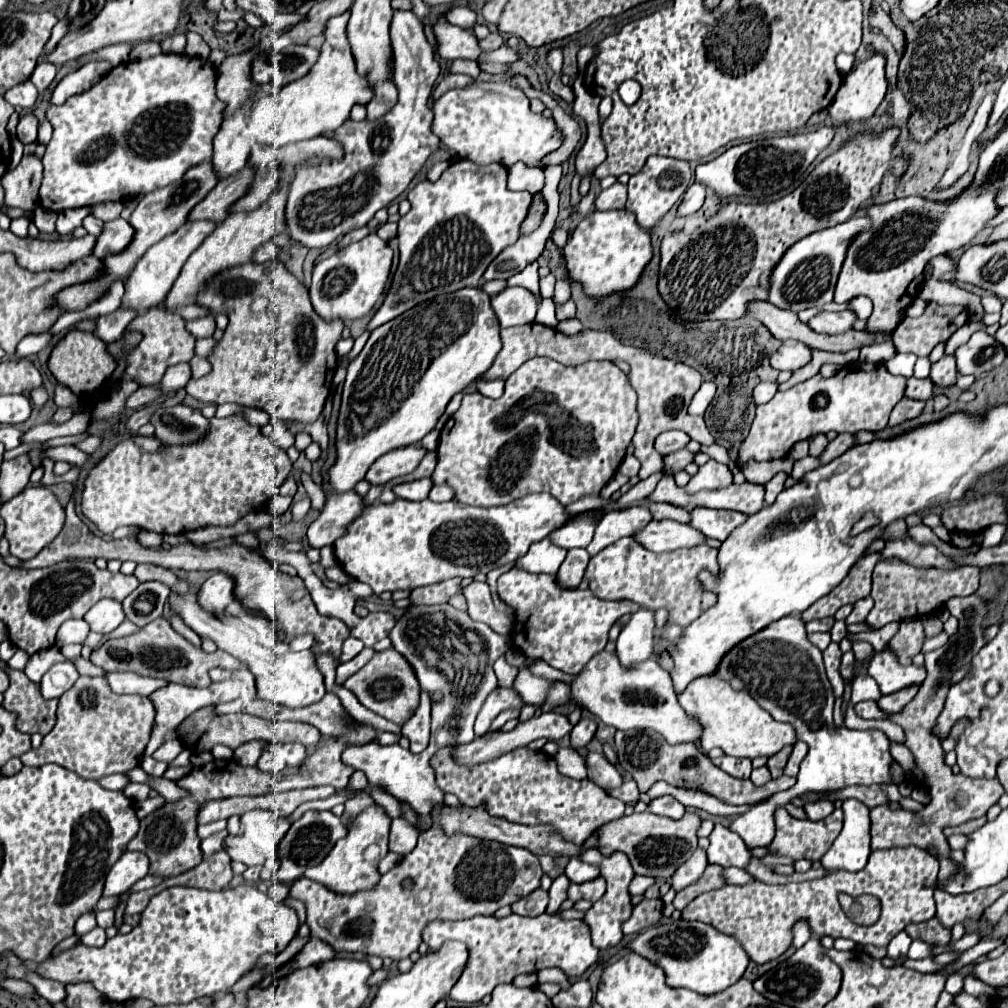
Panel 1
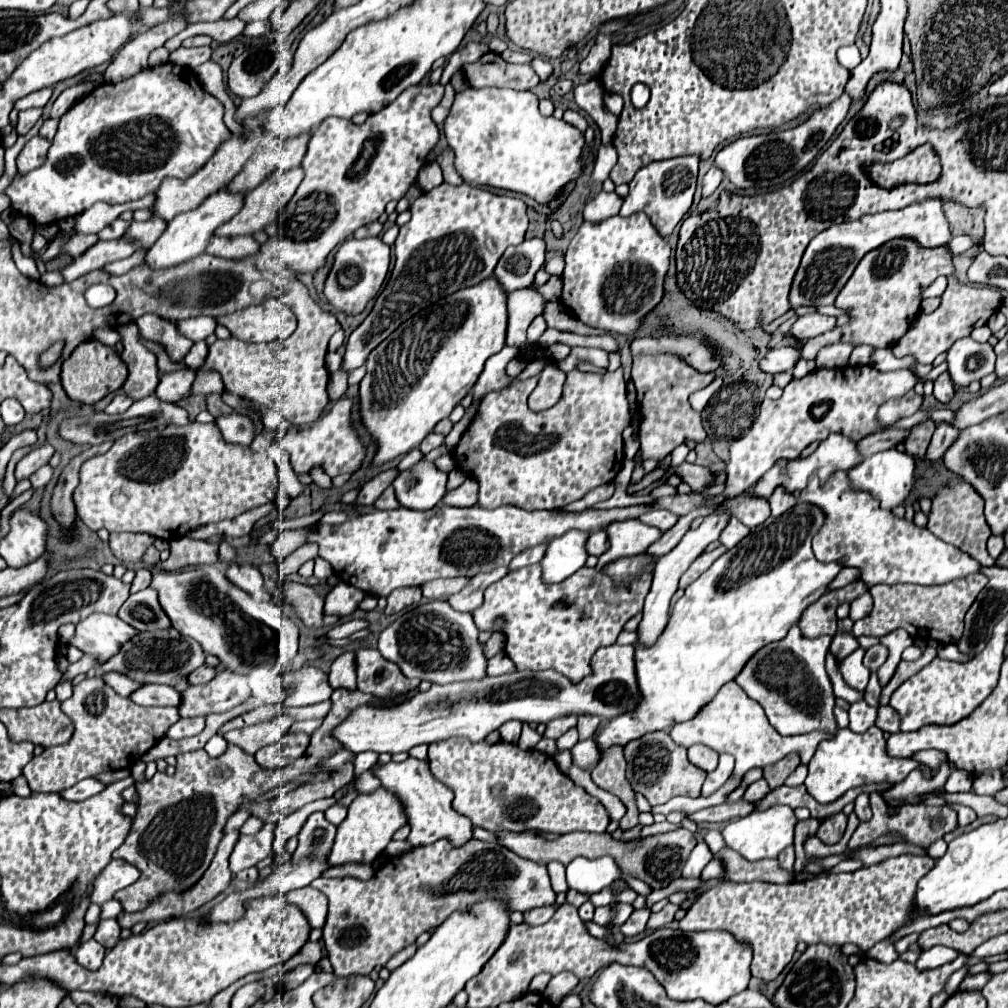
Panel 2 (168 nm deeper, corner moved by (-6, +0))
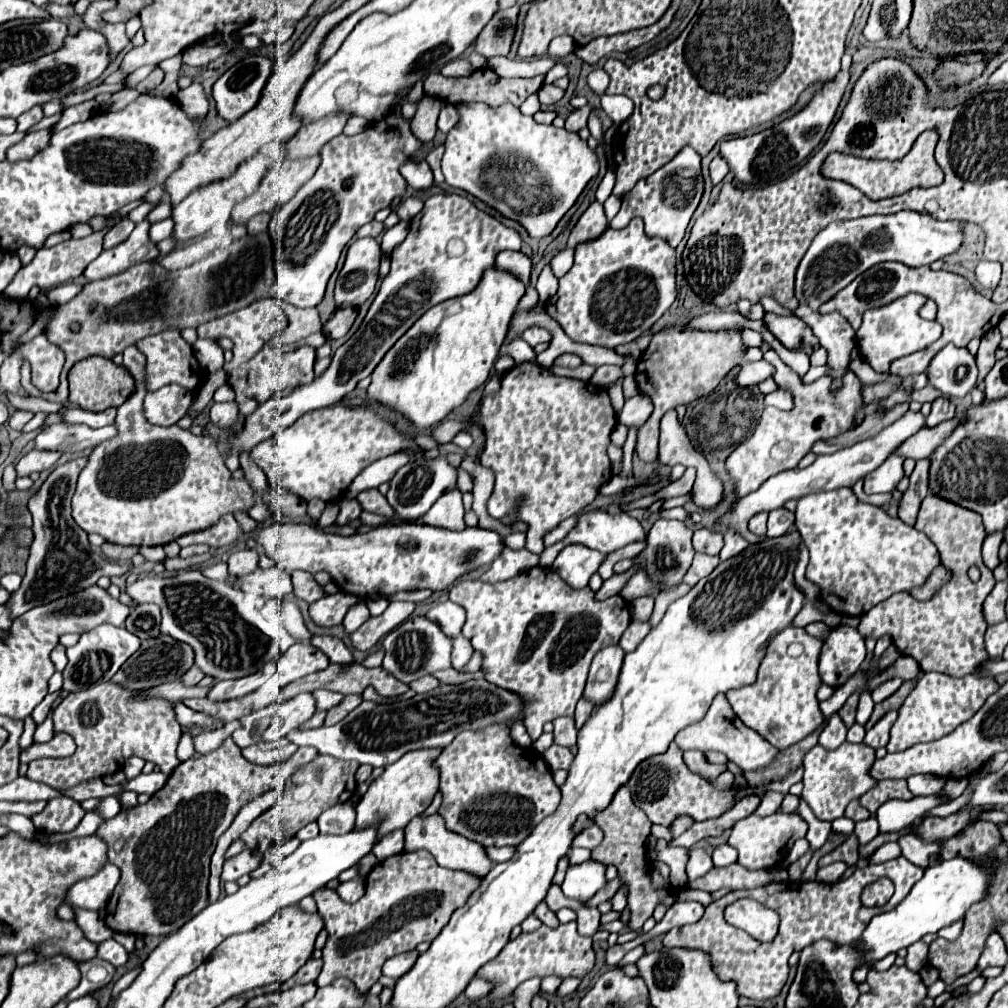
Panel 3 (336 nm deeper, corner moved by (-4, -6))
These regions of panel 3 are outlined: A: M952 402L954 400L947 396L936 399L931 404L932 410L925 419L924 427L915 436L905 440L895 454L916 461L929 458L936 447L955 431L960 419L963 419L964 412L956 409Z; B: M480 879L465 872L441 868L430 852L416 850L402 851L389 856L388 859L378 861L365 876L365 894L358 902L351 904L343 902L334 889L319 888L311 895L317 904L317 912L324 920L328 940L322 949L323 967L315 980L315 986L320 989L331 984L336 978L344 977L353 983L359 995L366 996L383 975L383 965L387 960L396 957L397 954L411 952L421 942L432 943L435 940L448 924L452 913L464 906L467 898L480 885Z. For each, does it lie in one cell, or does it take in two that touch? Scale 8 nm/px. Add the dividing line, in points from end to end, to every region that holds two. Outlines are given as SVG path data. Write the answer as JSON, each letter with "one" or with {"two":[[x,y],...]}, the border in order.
{"A":{"two":[[959,411],[951,419],[941,421],[933,427],[924,425]]},"B":"one"}

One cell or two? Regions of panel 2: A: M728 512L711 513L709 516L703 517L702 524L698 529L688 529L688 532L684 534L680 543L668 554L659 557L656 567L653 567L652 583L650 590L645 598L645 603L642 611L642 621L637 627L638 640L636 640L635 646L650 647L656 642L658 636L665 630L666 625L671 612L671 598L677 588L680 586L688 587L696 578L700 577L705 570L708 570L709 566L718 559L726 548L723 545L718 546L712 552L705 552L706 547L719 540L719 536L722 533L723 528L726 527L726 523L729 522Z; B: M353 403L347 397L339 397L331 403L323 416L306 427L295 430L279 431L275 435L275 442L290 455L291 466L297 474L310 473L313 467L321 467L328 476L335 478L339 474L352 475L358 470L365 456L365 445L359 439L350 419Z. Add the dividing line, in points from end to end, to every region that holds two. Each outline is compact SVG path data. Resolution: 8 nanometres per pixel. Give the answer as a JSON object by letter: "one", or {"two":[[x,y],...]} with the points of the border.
{"A":{"two":[[704,552],[681,574],[678,581],[680,585]]},"B":"one"}

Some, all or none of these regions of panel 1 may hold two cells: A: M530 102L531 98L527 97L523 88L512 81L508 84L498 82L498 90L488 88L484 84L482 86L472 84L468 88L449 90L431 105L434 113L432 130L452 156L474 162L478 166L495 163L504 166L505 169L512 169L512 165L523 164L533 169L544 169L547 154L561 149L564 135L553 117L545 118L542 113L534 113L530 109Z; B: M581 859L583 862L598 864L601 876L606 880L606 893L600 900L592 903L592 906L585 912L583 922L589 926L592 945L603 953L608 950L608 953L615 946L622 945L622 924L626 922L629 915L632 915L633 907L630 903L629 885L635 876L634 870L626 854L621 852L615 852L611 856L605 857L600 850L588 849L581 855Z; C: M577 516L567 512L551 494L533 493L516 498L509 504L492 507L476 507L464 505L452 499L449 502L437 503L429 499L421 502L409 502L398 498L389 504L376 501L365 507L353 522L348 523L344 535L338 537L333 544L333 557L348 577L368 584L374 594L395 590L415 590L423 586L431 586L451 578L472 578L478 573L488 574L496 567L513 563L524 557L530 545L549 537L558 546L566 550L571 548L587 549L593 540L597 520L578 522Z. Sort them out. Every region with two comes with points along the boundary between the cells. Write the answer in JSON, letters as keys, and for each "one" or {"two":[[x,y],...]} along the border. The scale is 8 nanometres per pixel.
{"A":"one","B":"one","C":{"two":[[576,519],[570,520],[562,527],[552,531],[549,536]]}}

